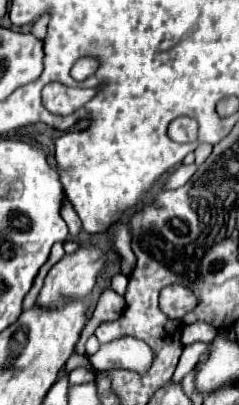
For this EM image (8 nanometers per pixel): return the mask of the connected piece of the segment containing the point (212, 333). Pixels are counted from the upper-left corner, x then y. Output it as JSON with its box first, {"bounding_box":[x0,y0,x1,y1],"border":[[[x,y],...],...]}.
{"bounding_box":[182,322,218,344],"border":[[[194,322],[182,330],[182,342],[192,344],[192,342],[212,342],[216,338],[218,330],[206,322]]]}

